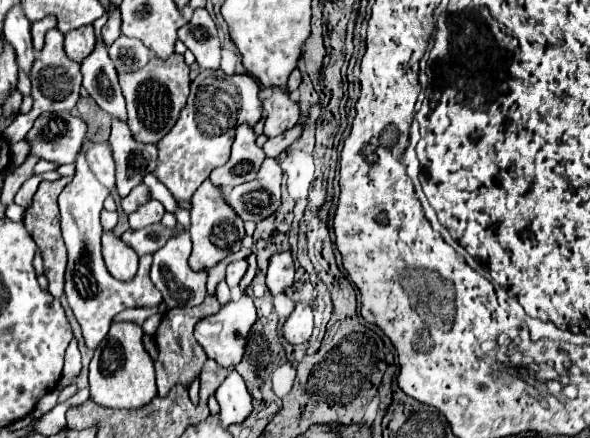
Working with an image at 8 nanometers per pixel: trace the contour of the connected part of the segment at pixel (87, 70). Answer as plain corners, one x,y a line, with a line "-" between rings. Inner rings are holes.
106,16
94,22
94,30
98,34
98,42
94,52
82,62
82,86
88,90
92,100
112,118
126,120
126,102
120,92
118,74
114,70
114,62
108,56
108,50
100,38
100,28
106,24

